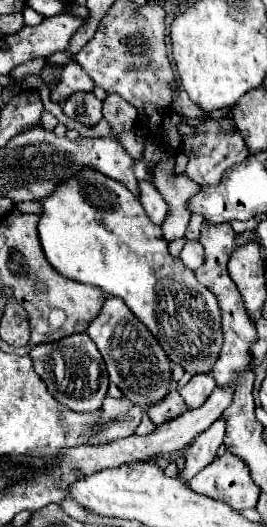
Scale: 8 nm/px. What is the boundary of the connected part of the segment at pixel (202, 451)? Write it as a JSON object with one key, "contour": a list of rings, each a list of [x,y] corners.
{"contour":[[[216,420],[206,432],[198,434],[194,442],[186,448],[186,462],[184,468],[178,472],[178,478],[182,482],[188,482],[202,468],[206,468],[216,458],[216,450],[222,444],[222,440],[224,440],[224,420]]]}

